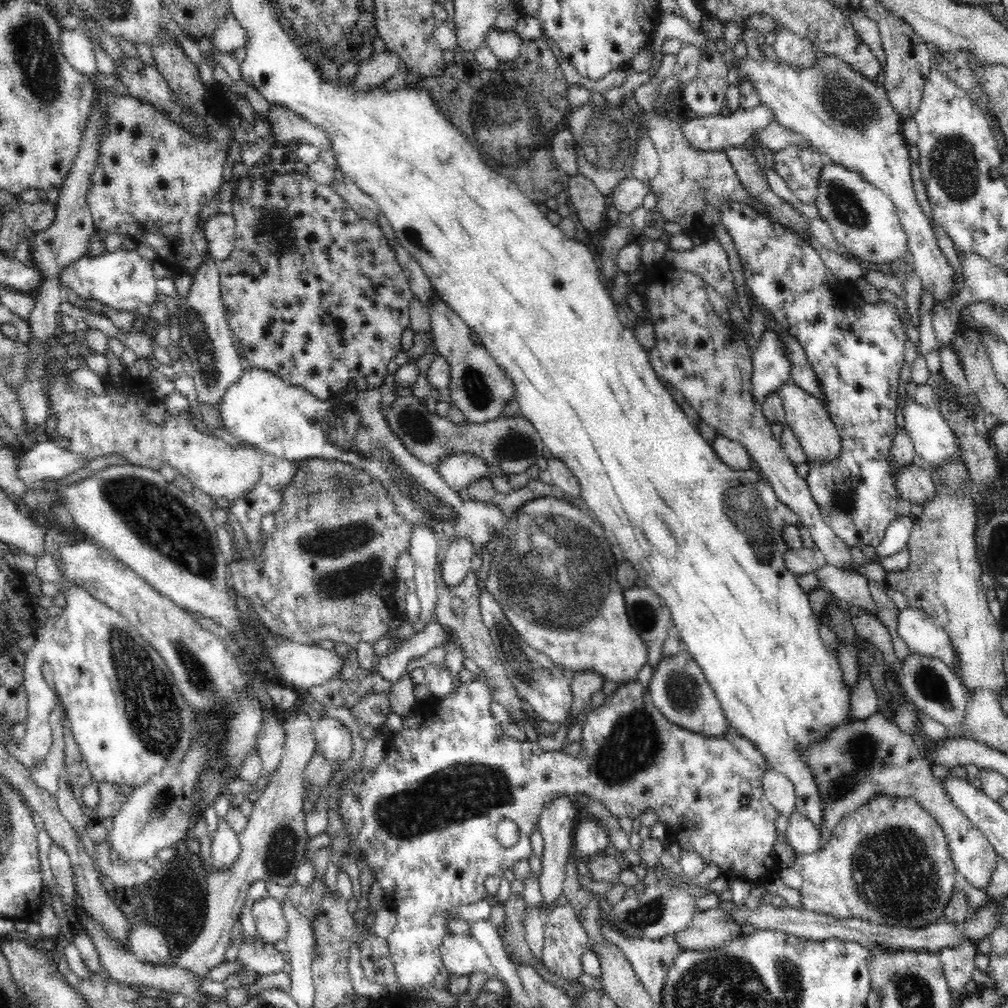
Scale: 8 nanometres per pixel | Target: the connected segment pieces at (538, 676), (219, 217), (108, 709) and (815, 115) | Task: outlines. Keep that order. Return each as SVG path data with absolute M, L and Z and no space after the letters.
M487 589L482 591L479 596L479 606L482 620L488 627L496 651L498 651L497 655L503 662L506 674L512 681L518 696L528 704L528 708L536 721L546 720L546 722L558 724L558 726L564 725L570 716L573 702L573 692L570 686L570 677L573 675L573 671L556 666L546 654L530 648L530 645L515 632L502 608Z
M218 213L206 222L209 254L216 262L227 260L235 244L235 218L232 213Z
M72 582L70 586L72 588L66 590L68 604L62 610L62 616L58 620L48 618L42 628L36 628L34 646L27 654L23 672L23 684L27 693L26 736L22 744L10 744L8 753L28 767L34 764L34 760L41 761L52 747L53 732L49 714L57 702L54 691L42 675L42 663L50 662L55 688L65 708L65 719L71 725L80 754L92 774L92 782L82 790L82 801L87 807L96 808L100 802L100 781L128 785L135 789L158 775L167 765L178 765L186 752L190 751L196 721L190 705L184 702L185 698L182 698L180 690L176 690L174 678L168 672L168 665L160 653L138 634L137 629L131 627L131 623L121 613L106 607L81 586L74 586Z
M746 54L746 58L738 64L732 62L732 66L737 66L740 70L740 76L750 76L754 82L754 89L758 93L760 104L771 112L774 116L775 123L780 124L784 129L794 132L806 142L807 146L820 153L826 162L836 163L859 172L866 181L876 188L880 189L896 207L901 225L904 227L909 250L914 257L912 267L916 271L922 283L923 290L928 291L934 297L939 307L947 309L951 306L954 288L954 268L950 266L946 256L936 243L936 238L932 231L930 219L923 212L921 204L918 202L912 185L912 177L910 177L910 154L906 150L906 140L898 134L898 116L896 116L895 108L889 101L884 86L876 86L875 82L870 82L865 76L856 72L850 65L842 61L842 58L834 56L824 56L810 66L810 68L794 68L792 65L782 63L780 60L770 62L765 60L762 63L750 58Z

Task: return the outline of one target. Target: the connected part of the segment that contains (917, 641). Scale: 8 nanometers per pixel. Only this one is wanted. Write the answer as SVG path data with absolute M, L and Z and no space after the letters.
M908 607L898 614L897 631L910 651L941 660L954 673L954 647L942 625L932 616Z

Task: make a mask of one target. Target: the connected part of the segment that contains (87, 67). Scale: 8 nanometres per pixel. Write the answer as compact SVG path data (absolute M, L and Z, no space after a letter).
M81 28L60 31L61 52L78 72L91 76L97 73L96 54L91 40Z

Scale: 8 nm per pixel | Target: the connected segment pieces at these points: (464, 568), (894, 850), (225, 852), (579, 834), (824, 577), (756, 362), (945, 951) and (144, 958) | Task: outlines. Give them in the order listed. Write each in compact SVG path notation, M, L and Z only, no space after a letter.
M454 540L441 564L441 577L446 586L457 585L468 574L474 553L474 546L469 540Z
M876 795L845 816L833 828L822 848L812 854L798 854L793 868L803 878L800 891L802 910L811 910L837 919L858 919L872 924L920 928L943 920L950 898L955 894L956 869L948 837L933 816L914 797Z
M218 817L215 833L211 838L211 856L213 866L218 871L230 868L240 854L239 834L224 817Z
M580 820L576 824L576 834L573 836L573 850L578 852L578 856L592 856L601 854L600 850L606 852L611 848L611 841L602 828L592 822L592 820Z
M830 564L814 571L821 581L822 587L820 588L829 590L834 597L850 603L852 607L864 609L870 615L878 617L878 608L868 589L866 577L860 575L860 573L845 571Z
M765 330L753 358L752 398L754 402L762 404L765 396L778 390L778 387L787 380L790 380L790 362L787 362L786 355L782 354L782 342L778 340L778 334L772 330Z
M965 941L958 946L942 948L939 951L942 971L949 982L950 993L954 992L954 998L965 989L965 985L972 978L975 970L974 959L978 955L977 947L977 943Z
M131 923L128 942L130 951L139 962L152 965L164 965L168 962L170 945L158 928L150 924Z

